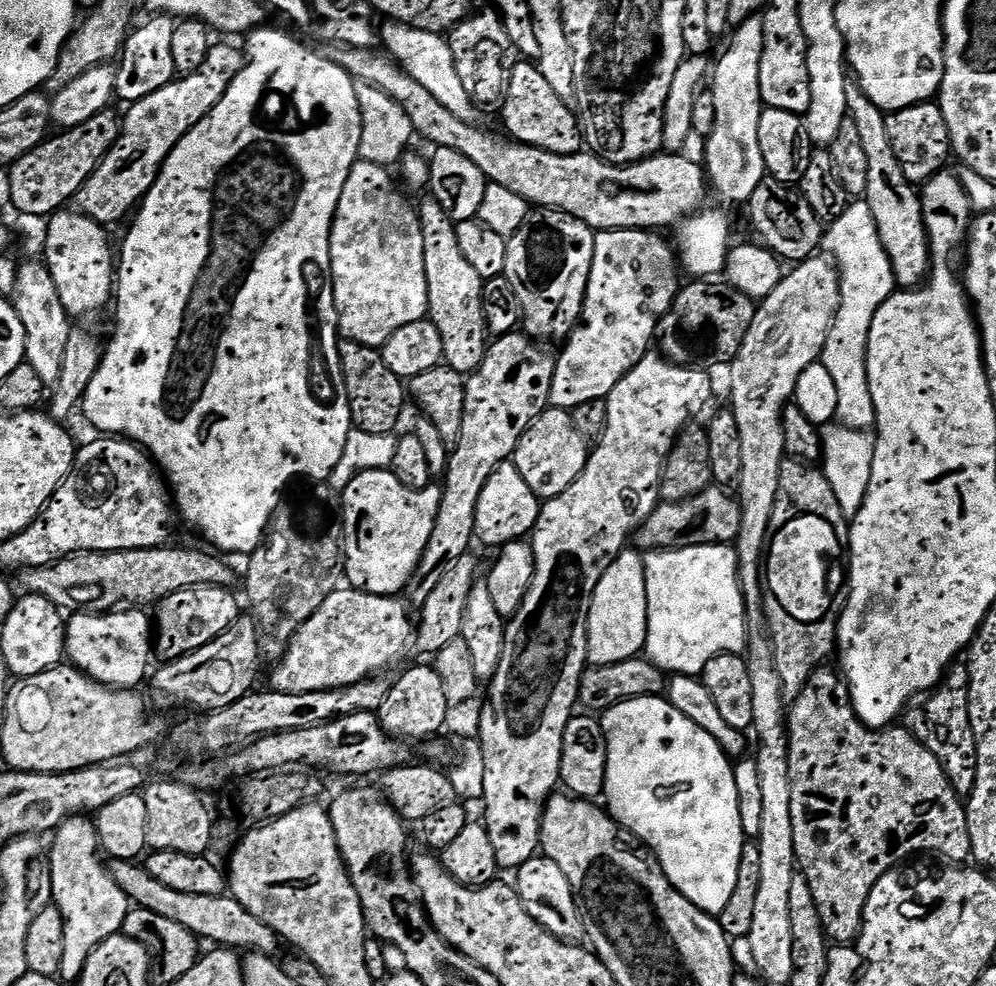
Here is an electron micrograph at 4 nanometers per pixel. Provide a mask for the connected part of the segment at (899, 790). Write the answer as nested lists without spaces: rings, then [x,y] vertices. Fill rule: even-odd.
[[[828,666],[816,669],[809,678],[807,686],[798,694],[795,702],[791,703],[786,716],[788,730],[788,761],[790,762],[790,818],[794,821],[794,850],[799,871],[810,882],[810,894],[814,894],[814,906],[818,906],[818,914],[822,918],[824,935],[829,941],[840,946],[848,946],[860,935],[860,925],[864,923],[864,907],[870,898],[870,890],[878,882],[878,878],[886,875],[891,868],[903,865],[915,852],[941,852],[949,856],[949,861],[964,862],[971,857],[970,830],[968,829],[968,809],[965,801],[950,786],[938,758],[918,742],[916,736],[908,733],[903,726],[889,726],[879,730],[867,728],[856,716],[852,705],[852,695],[848,684],[839,671],[831,672]]]

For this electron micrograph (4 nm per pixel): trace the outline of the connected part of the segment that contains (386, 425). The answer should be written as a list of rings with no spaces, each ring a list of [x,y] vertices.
[[[346,339],[339,341],[340,365],[346,386],[346,398],[352,415],[355,431],[366,434],[392,434],[400,424],[400,415],[404,412],[406,384],[390,366],[386,366],[381,349],[362,346],[358,342]]]

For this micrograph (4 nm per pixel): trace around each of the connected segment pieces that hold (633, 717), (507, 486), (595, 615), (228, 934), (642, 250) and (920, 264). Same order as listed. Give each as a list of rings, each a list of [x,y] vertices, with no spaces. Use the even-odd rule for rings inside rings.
[[[663,695],[618,702],[618,706],[610,706],[604,711],[599,721],[606,734],[606,782],[602,800],[608,815],[623,831],[625,828],[626,831],[633,832],[642,843],[652,847],[651,855],[656,863],[662,866],[666,878],[670,878],[670,882],[687,900],[694,902],[698,910],[719,918],[722,910],[726,910],[730,897],[734,895],[734,886],[738,886],[738,866],[742,862],[742,850],[746,843],[742,830],[742,814],[738,814],[738,786],[734,786],[733,761],[721,750],[718,742],[714,742],[714,738],[706,734],[706,730],[694,726],[694,722],[690,722],[690,718],[686,718],[686,714],[682,714],[682,710],[675,708]]]
[[[515,463],[500,464],[498,470],[490,474],[486,486],[482,486],[477,514],[474,516],[475,539],[492,548],[491,550],[499,550],[503,544],[525,539],[538,522],[541,503],[540,497],[534,494],[534,490],[526,486],[526,478],[518,474]]]
[[[625,550],[609,566],[594,590],[588,615],[589,665],[626,662],[644,652],[648,633],[648,603],[644,557],[639,551]]]
[[[112,860],[110,871],[114,882],[128,895],[135,907],[154,910],[154,914],[162,914],[162,918],[170,918],[178,922],[178,926],[186,926],[201,941],[213,940],[216,946],[233,950],[260,952],[263,956],[275,957],[276,951],[282,948],[282,941],[266,922],[258,922],[246,906],[242,906],[230,894],[211,896],[210,894],[182,894],[178,890],[170,890],[170,886],[162,886],[162,882],[150,878],[150,874],[139,863],[131,860]]]
[[[639,228],[596,232],[594,260],[587,282],[583,314],[580,323],[565,341],[564,350],[557,355],[551,382],[551,407],[571,411],[580,404],[607,399],[621,378],[649,353],[649,346],[651,342],[653,345],[660,320],[671,311],[673,300],[680,289],[680,272],[675,251],[660,236],[663,235],[657,231]]]
[[[855,79],[846,82],[848,114],[858,129],[858,139],[866,149],[866,194],[878,226],[880,251],[890,258],[890,266],[901,289],[917,287],[928,279],[932,271],[932,246],[928,242],[928,231],[924,225],[924,211],[917,185],[911,184],[902,174],[902,162],[894,155],[890,146],[890,133],[886,131],[887,115],[870,100]]]

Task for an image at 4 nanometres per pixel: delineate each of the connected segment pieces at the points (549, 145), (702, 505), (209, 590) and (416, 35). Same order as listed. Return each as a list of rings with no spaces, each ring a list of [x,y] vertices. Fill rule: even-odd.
[[[517,62],[514,66],[510,90],[504,99],[502,111],[505,128],[503,131],[517,144],[529,144],[547,152],[567,156],[585,147],[584,133],[577,113],[569,104],[562,102],[562,98],[558,98],[550,82],[542,78],[540,69],[535,63]]]
[[[713,486],[685,500],[666,500],[657,504],[640,528],[634,533],[635,547],[640,550],[667,550],[689,548],[703,544],[731,545],[738,538],[738,526],[742,526],[742,510],[739,499],[727,496],[725,489]]]
[[[194,586],[178,590],[178,594],[170,594],[161,600],[154,612],[154,652],[161,661],[177,660],[218,638],[229,626],[234,623],[236,617],[241,615],[242,608],[236,605],[235,591],[232,588],[215,588],[214,586]]]
[[[385,19],[383,23],[384,29],[380,32],[380,40],[385,48],[383,51],[410,73],[420,86],[426,86],[426,90],[430,90],[430,94],[434,94],[434,98],[438,98],[438,102],[450,110],[450,114],[469,122],[475,121],[478,106],[470,94],[466,94],[466,86],[462,86],[462,77],[458,75],[458,66],[454,66],[454,54],[447,39],[441,33],[411,28],[409,24],[397,20]]]

